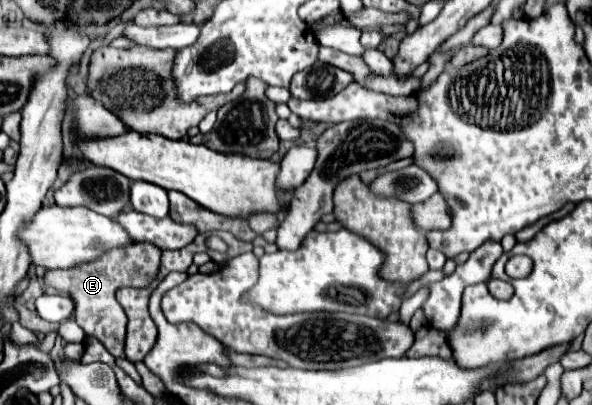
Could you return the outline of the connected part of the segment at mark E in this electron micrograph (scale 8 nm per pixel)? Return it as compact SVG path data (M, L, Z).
M130 243L126 247L116 247L102 253L98 259L90 263L82 263L70 269L46 271L46 285L54 287L60 293L66 293L76 303L76 323L84 329L84 333L98 337L104 347L114 357L124 357L124 341L126 341L126 313L116 301L116 291L120 287L146 287L156 279L160 267L162 251L152 243Z

